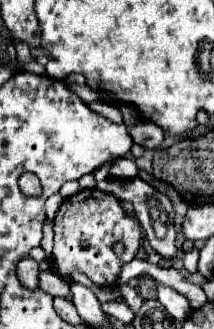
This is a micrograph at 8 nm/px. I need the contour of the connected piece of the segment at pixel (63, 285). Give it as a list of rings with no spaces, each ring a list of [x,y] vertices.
[[[40,272],[40,288],[52,296],[68,298],[70,294],[70,282],[58,276],[56,272]]]

